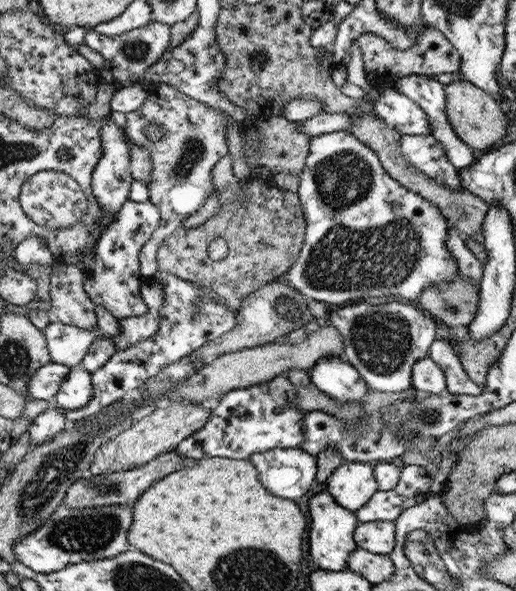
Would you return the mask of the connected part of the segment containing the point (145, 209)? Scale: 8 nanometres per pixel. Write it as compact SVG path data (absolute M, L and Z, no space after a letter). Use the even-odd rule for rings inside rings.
M128 199L116 222L107 226L95 242L93 269L83 284L95 305L110 311L114 318L125 320L130 316L144 316L149 311L141 297L140 285L144 282L139 263L142 245L149 240L160 223L160 209L150 200L134 202Z

